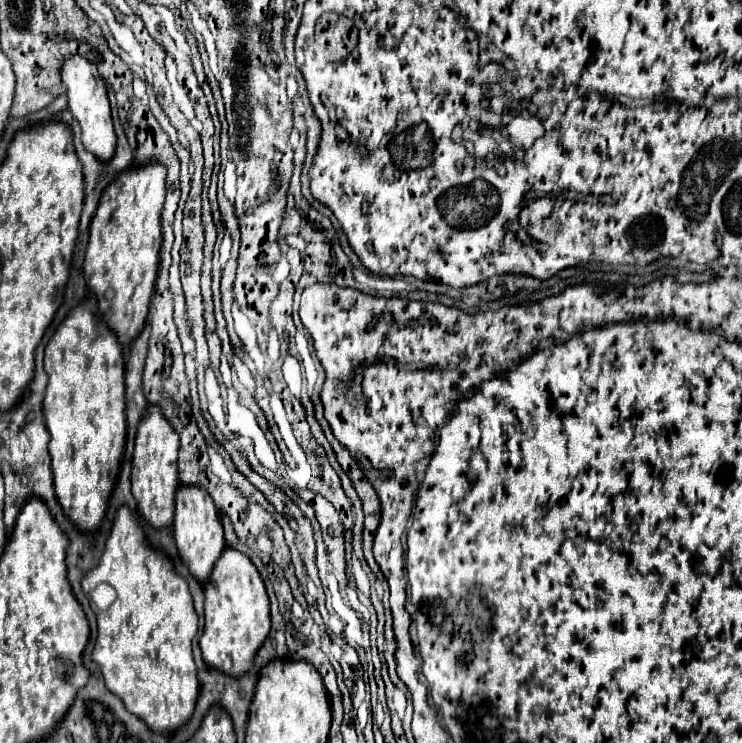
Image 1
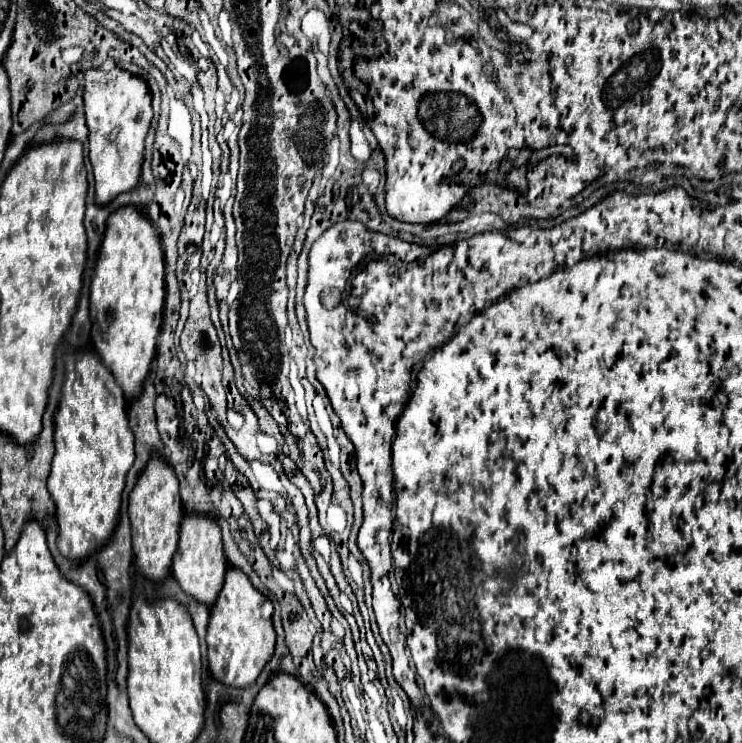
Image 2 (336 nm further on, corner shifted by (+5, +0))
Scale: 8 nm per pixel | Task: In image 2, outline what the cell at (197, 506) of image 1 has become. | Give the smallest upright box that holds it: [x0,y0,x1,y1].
[173,514,227,606]

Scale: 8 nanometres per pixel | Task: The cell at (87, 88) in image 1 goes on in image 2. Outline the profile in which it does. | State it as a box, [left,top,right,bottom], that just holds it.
[83,68,151,206]

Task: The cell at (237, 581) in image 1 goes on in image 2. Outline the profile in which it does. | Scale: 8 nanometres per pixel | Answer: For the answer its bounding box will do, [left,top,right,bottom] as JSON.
[207,568,275,688]

